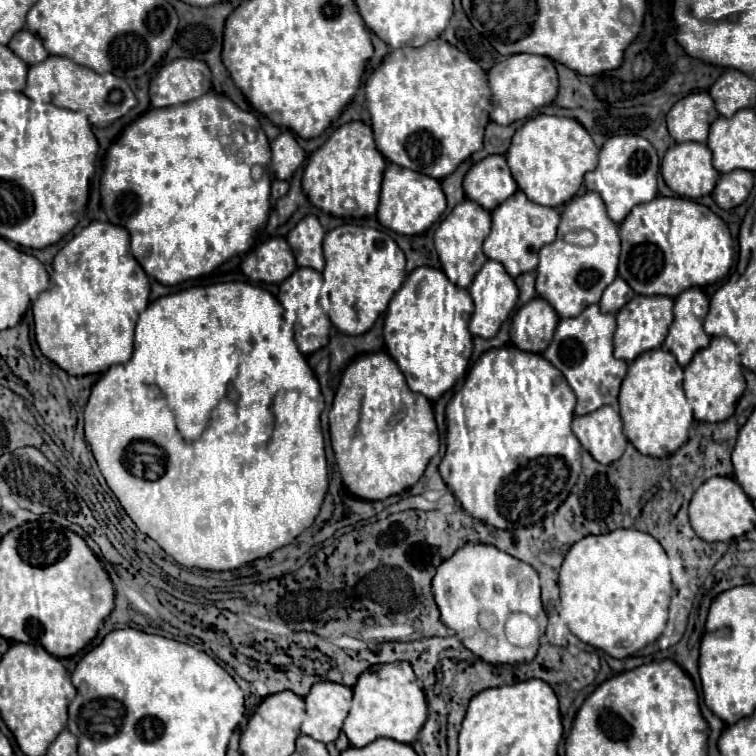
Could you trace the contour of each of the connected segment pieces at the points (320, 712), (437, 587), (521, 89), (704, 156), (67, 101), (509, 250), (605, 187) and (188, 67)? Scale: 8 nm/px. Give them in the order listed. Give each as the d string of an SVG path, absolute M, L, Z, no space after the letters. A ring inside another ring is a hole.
M319 682L305 696L305 720L301 732L329 744L337 740L351 708L351 688L337 682Z
M467 542L451 558L443 560L437 566L433 576L431 592L435 604L441 612L441 622L451 628L461 644L489 664L519 664L535 658L539 646L519 648L507 642L503 634L503 624L509 614L525 612L529 616L541 616L545 620L545 610L541 604L541 588L537 570L513 558L511 554L499 550L493 544ZM489 612L495 616L495 624L489 630L483 630L479 624L479 614Z
M511 54L503 62L497 62L489 72L491 102L493 112L491 120L497 124L511 124L515 120L527 118L533 110L551 104L557 96L557 72L553 60L537 54Z
M701 142L673 144L663 156L661 174L673 192L691 200L711 194L719 180L711 164L711 150Z
M49 56L47 60L29 66L27 88L25 88L25 94L29 98L33 98L33 88L41 94L41 98L45 102L51 102L51 104L67 108L67 110L85 112L89 122L99 128L113 124L117 118L125 116L137 104L133 90L129 88L129 84L123 78L119 78L111 72L101 76L101 74L93 72L91 68L83 68L63 56Z
M517 190L503 204L499 204L499 208L491 212L491 216L493 216L493 226L491 234L483 244L483 250L487 258L499 260L507 268L507 274L511 278L517 278L523 272L533 272L537 268L539 250L557 238L557 226L561 220L555 208L531 202L521 190Z
M635 134L613 136L601 148L597 168L585 174L585 186L587 190L601 194L609 218L619 224L635 204L643 204L657 196L657 172L659 172L657 152L645 138Z
M177 58L165 64L151 80L151 106L163 108L181 104L211 90L211 70L201 60Z

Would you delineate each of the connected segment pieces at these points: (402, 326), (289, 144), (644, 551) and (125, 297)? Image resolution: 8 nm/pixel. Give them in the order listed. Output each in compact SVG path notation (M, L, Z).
M431 266L415 268L387 308L383 336L391 358L399 364L411 392L437 400L453 388L468 369L473 336L467 328L474 305L467 290L451 284L447 276Z
M283 130L271 142L271 164L269 170L279 180L289 180L293 172L303 164L305 150L297 144L295 136L289 130Z
M619 528L619 530L613 530L609 534L589 534L585 538L581 538L579 542L575 542L565 560L563 560L563 566L561 566L561 572L559 572L559 588L561 588L561 606L563 606L563 618L569 626L569 630L579 638L583 640L585 644L591 644L607 654L611 654L613 658L627 658L631 654L635 654L637 650L641 650L643 646L647 646L649 642L655 642L661 632L665 630L665 622L667 622L667 606L669 606L669 598L671 598L671 574L669 574L669 558L665 554L665 550L661 548L661 544L647 532L639 532L639 530L633 530L633 528Z
M93 220L57 252L53 260L53 274L49 274L49 286L39 290L39 294L35 290L29 294L29 307L32 308L33 303L35 318L35 340L43 356L71 376L103 374L109 366L127 362L131 358L135 322L139 312L143 312L149 302L149 276L131 256L127 230L111 222Z

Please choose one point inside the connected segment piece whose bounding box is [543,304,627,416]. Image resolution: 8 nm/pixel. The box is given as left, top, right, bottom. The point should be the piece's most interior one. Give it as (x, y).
(583, 349)

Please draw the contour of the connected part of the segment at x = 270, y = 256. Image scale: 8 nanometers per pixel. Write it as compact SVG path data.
M271 238L251 250L243 264L241 270L247 278L253 282L283 282L291 272L295 272L295 256L289 250L285 238Z

